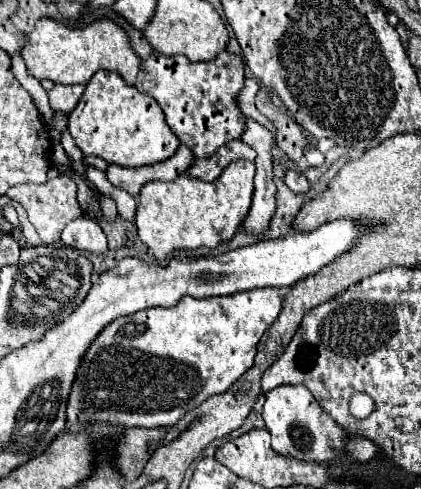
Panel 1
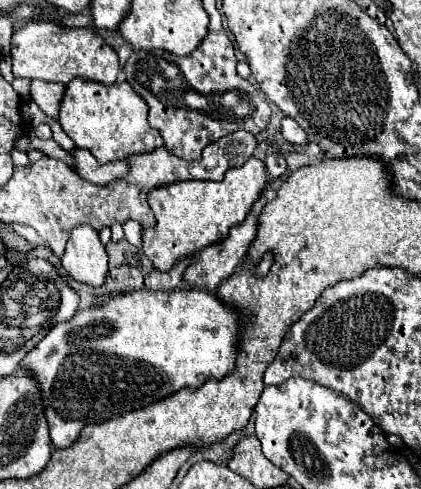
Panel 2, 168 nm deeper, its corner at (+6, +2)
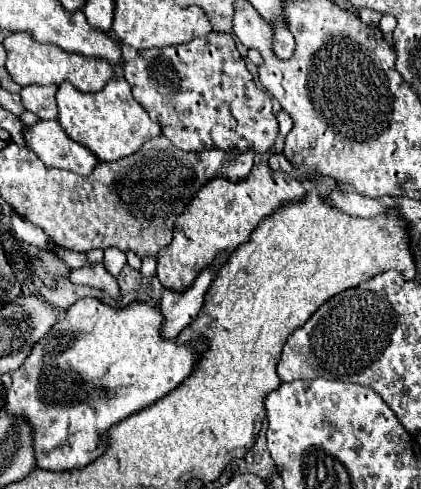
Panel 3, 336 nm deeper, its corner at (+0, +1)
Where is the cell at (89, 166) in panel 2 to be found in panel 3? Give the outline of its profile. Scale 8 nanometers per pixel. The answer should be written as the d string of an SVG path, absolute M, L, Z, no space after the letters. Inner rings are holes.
M39 121L37 125L31 125L25 133L25 141L49 167L67 169L87 177L95 171L95 165L101 163L87 147L67 137L63 127L59 127L59 121Z

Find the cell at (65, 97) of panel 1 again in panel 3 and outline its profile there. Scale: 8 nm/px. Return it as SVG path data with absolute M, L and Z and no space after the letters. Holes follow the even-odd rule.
M27 85L21 91L21 101L25 109L33 111L41 119L57 119L55 93L57 85Z

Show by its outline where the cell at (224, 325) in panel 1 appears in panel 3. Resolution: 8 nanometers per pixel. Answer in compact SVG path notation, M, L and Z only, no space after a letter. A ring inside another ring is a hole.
M85 297L85 299L79 299L75 305L71 305L61 315L61 319L53 325L53 329L29 353L27 361L13 373L13 385L11 385L9 393L7 393L9 395L7 397L7 411L9 413L15 413L15 415L27 417L29 423L33 425L33 429L35 429L37 467L49 469L49 471L63 471L63 469L79 469L79 467L85 467L87 463L95 461L105 451L105 445L107 445L107 429L111 425L123 421L125 417L133 415L135 411L145 409L151 403L155 403L157 399L165 397L169 391L173 391L177 385L181 385L185 381L185 377L189 377L195 371L195 365L203 357L203 351L207 351L207 345L205 345L207 339L205 337L199 337L199 339L189 341L189 343L179 343L177 337L173 337L173 339L163 337L161 325L163 325L163 313L161 313L161 309L155 307L155 305L151 305L151 303L145 303L145 301L131 301L125 307L111 307L111 305L107 305L107 303L103 303L103 301L95 299L95 297Z

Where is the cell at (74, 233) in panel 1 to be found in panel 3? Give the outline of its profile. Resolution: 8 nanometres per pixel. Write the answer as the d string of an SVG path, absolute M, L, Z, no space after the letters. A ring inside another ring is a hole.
M85 263L85 265L79 267L79 269L71 269L69 279L71 279L71 283L105 289L113 299L119 297L117 279L105 269L103 263Z

